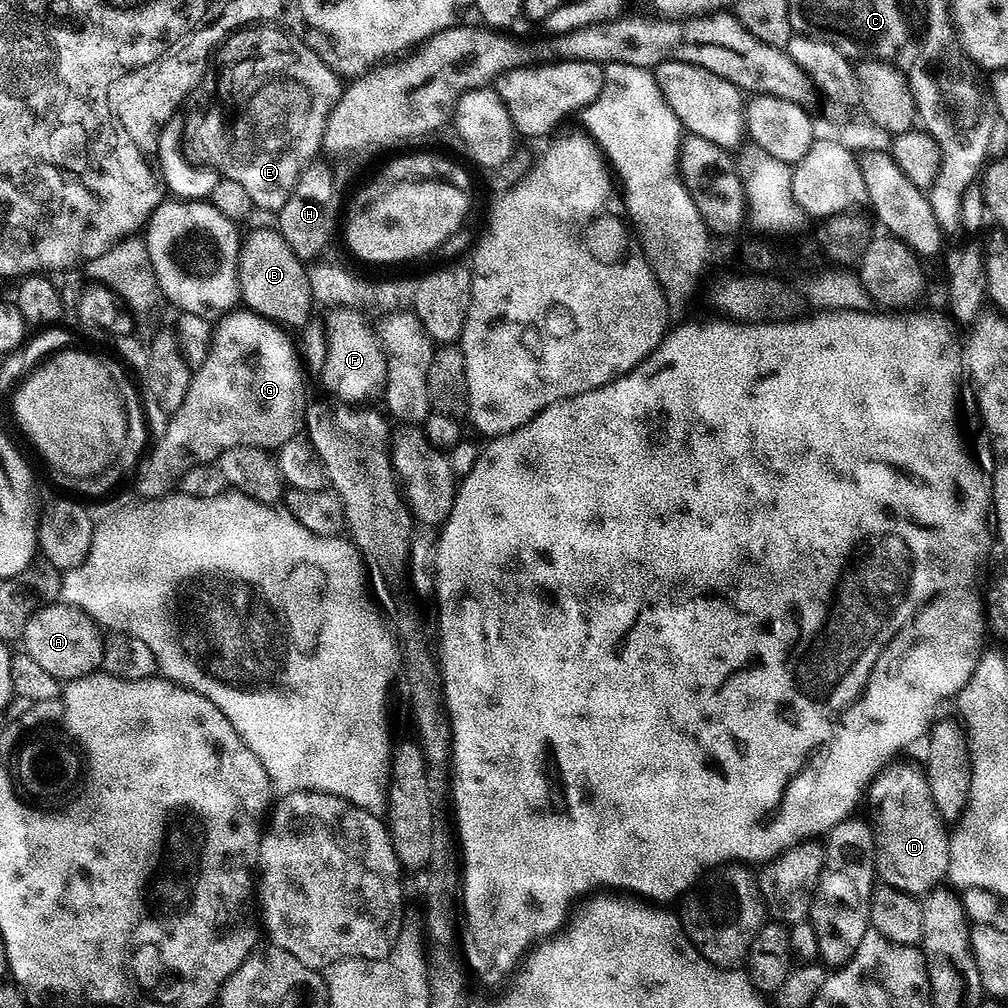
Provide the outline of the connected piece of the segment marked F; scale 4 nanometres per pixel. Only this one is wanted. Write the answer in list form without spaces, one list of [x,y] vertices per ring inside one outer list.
[[[336,306],[326,319],[328,345],[324,351],[324,359],[320,376],[324,384],[333,392],[335,399],[353,406],[363,405],[371,396],[381,395],[386,382],[386,358],[376,337],[375,327],[363,316],[359,307]]]

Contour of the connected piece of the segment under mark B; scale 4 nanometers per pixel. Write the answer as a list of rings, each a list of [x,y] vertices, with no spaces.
[[[275,227],[256,228],[243,237],[238,262],[240,298],[245,309],[275,320],[292,330],[303,329],[313,315],[314,299],[305,261],[282,238]]]

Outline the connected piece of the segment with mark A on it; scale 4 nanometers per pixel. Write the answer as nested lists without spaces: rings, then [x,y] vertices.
[[[57,602],[46,604],[34,613],[26,622],[22,637],[23,651],[40,663],[54,678],[61,682],[76,680],[80,676],[91,676],[100,668],[100,659],[104,649],[102,629],[87,612],[75,604]]]

